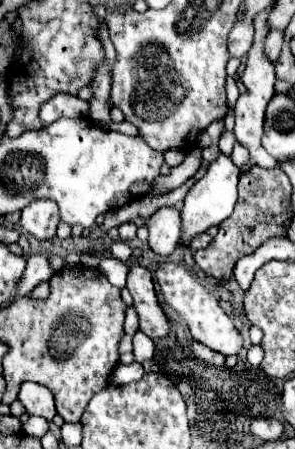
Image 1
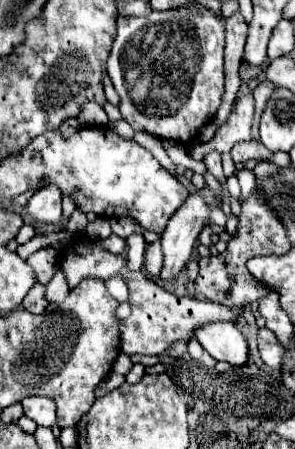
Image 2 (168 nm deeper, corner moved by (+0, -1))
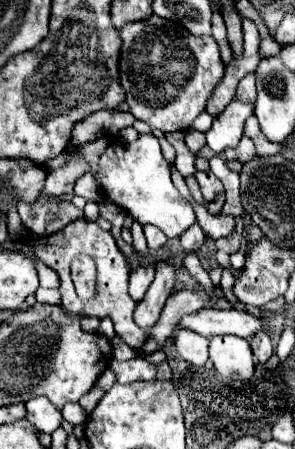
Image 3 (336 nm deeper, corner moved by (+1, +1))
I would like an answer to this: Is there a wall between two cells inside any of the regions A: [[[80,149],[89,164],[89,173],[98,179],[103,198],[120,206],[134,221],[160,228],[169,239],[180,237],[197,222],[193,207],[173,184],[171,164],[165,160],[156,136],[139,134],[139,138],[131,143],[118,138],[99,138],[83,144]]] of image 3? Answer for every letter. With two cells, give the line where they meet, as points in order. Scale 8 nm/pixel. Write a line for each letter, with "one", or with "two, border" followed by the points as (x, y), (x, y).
A: one

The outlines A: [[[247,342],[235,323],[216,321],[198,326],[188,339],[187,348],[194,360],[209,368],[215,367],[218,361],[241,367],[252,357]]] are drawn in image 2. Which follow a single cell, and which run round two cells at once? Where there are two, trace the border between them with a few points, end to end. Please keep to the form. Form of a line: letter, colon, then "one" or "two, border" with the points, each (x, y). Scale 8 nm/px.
A: two, border (191, 338), (195, 339), (211, 356), (218, 360)

